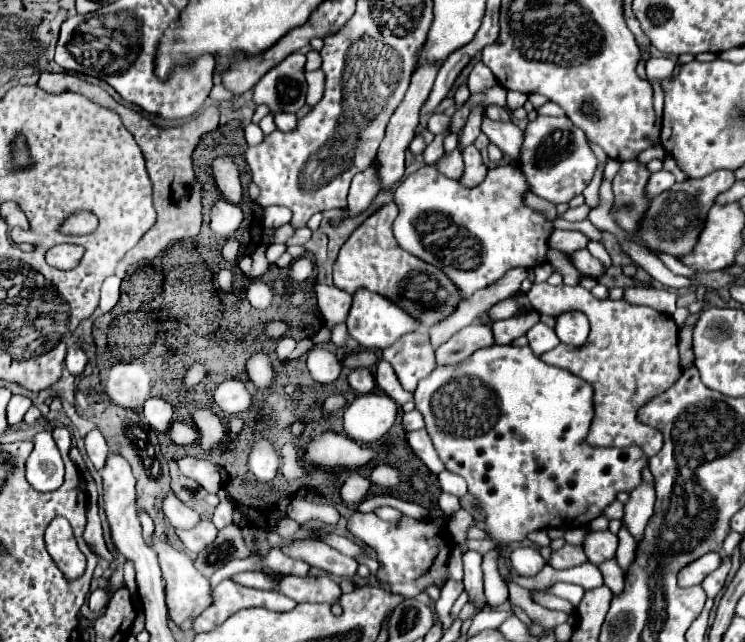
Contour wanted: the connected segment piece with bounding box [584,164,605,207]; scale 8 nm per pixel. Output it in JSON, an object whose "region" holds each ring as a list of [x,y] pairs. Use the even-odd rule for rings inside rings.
{"region":[[[598,164],[598,169],[596,169],[596,175],[592,177],[592,181],[590,181],[590,185],[584,189],[584,197],[586,197],[586,203],[590,205],[590,207],[596,207],[598,205],[598,187],[600,187],[600,183],[602,183],[602,175],[605,165]]]}

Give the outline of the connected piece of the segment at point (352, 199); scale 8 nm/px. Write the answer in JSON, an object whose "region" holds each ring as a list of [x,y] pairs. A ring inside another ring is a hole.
{"region":[[[370,165],[366,171],[358,173],[352,179],[350,193],[348,193],[350,215],[364,213],[368,209],[368,205],[372,203],[372,199],[376,197],[376,191],[378,191],[378,181],[376,181],[376,173],[374,173],[374,165]]]}

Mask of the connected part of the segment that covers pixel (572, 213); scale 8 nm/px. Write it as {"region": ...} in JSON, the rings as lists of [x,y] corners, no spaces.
{"region":[[[583,204],[575,208],[569,208],[560,217],[565,220],[582,221],[584,219],[587,219],[589,211],[590,211],[590,208],[586,204]]]}

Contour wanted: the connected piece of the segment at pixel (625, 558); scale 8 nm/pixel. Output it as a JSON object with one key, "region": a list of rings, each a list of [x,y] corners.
{"region":[[[620,529],[618,539],[620,539],[620,545],[618,545],[618,551],[616,551],[616,561],[622,569],[622,573],[626,575],[630,563],[634,561],[634,555],[636,555],[636,541],[632,541],[632,535],[626,529]]]}

